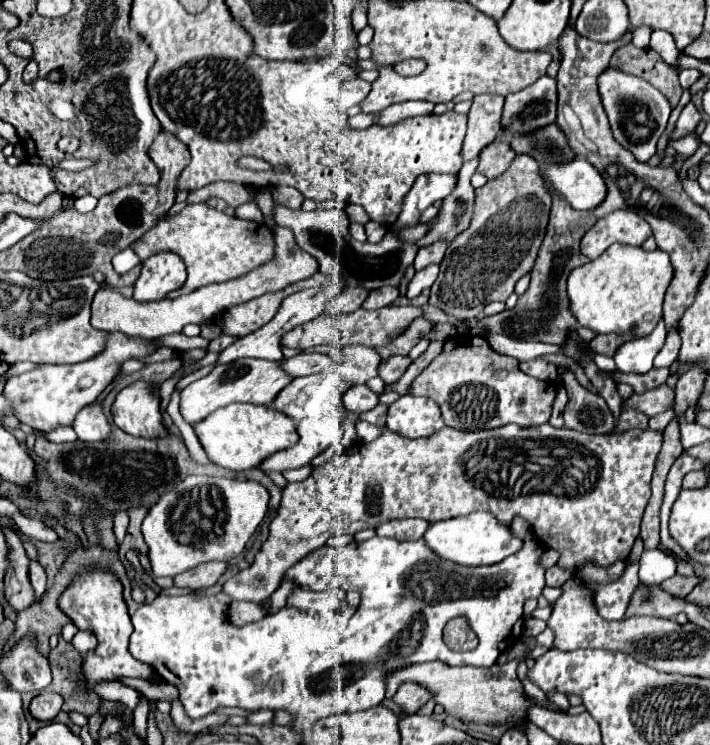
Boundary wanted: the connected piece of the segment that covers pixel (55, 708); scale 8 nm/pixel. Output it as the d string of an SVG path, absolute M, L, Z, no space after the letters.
M52 691L38 693L30 703L30 713L38 721L52 721L62 709L62 697Z

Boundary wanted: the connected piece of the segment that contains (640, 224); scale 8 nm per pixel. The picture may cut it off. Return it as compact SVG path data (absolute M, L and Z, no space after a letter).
M614 211L606 217L602 217L584 237L580 243L580 249L586 257L598 259L612 243L624 243L624 245L642 245L642 233L644 241L652 235L652 229L636 211Z

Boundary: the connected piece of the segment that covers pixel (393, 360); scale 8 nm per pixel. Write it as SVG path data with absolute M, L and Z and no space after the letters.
M394 355L394 357L390 357L388 361L382 361L382 363L380 363L378 375L380 375L380 379L382 379L386 385L392 385L392 383L396 383L396 381L404 375L404 371L408 369L410 363L412 363L410 357Z

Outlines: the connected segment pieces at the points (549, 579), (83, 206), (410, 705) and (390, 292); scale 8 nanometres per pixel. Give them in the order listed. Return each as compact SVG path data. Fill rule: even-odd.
M554 565L554 567L550 567L546 571L546 585L548 587L562 587L572 575L574 575L572 571L564 571L564 567Z
M85 195L81 198L75 199L74 207L80 213L88 213L92 211L98 203L98 199L92 195Z
M402 683L394 695L394 703L398 703L408 715L416 713L426 701L430 701L430 691L418 683Z
M380 287L376 291L370 291L368 299L364 301L364 309L380 309L388 307L398 299L398 289L396 287Z

